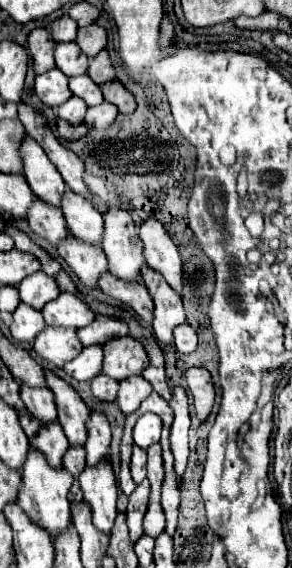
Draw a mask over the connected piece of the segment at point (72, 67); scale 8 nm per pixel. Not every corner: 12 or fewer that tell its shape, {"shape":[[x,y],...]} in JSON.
{"shape":[[76,43],[56,45],[56,67],[66,75],[84,75],[88,57]]}

